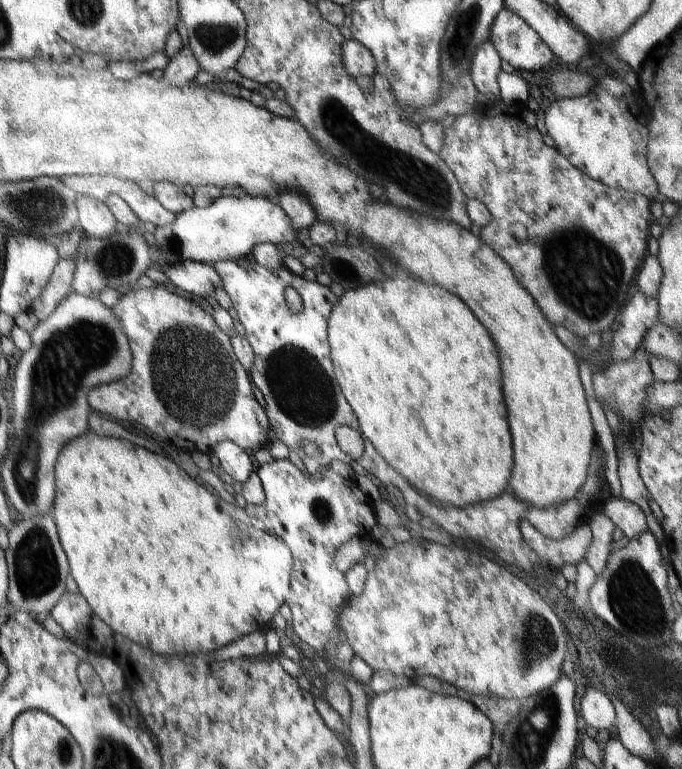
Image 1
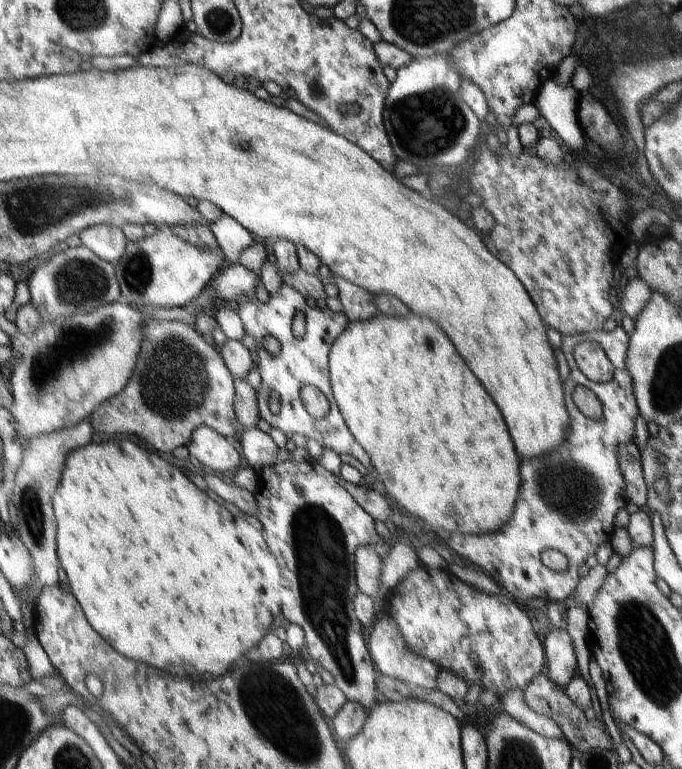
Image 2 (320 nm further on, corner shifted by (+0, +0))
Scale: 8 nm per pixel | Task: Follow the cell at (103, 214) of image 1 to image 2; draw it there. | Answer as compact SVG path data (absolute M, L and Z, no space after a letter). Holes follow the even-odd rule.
M94 225L77 234L82 244L102 260L114 264L124 254L127 238L114 225Z

